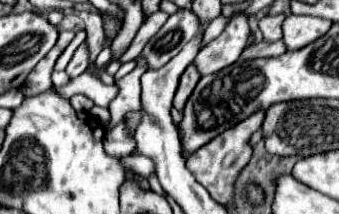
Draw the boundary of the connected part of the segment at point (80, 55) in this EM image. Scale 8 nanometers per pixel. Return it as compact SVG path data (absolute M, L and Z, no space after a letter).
M82 42L82 44L78 46L78 50L74 52L74 58L70 60L66 72L68 72L72 78L76 78L76 76L80 76L80 74L88 68L88 64L90 64L90 50L88 50L88 44Z

